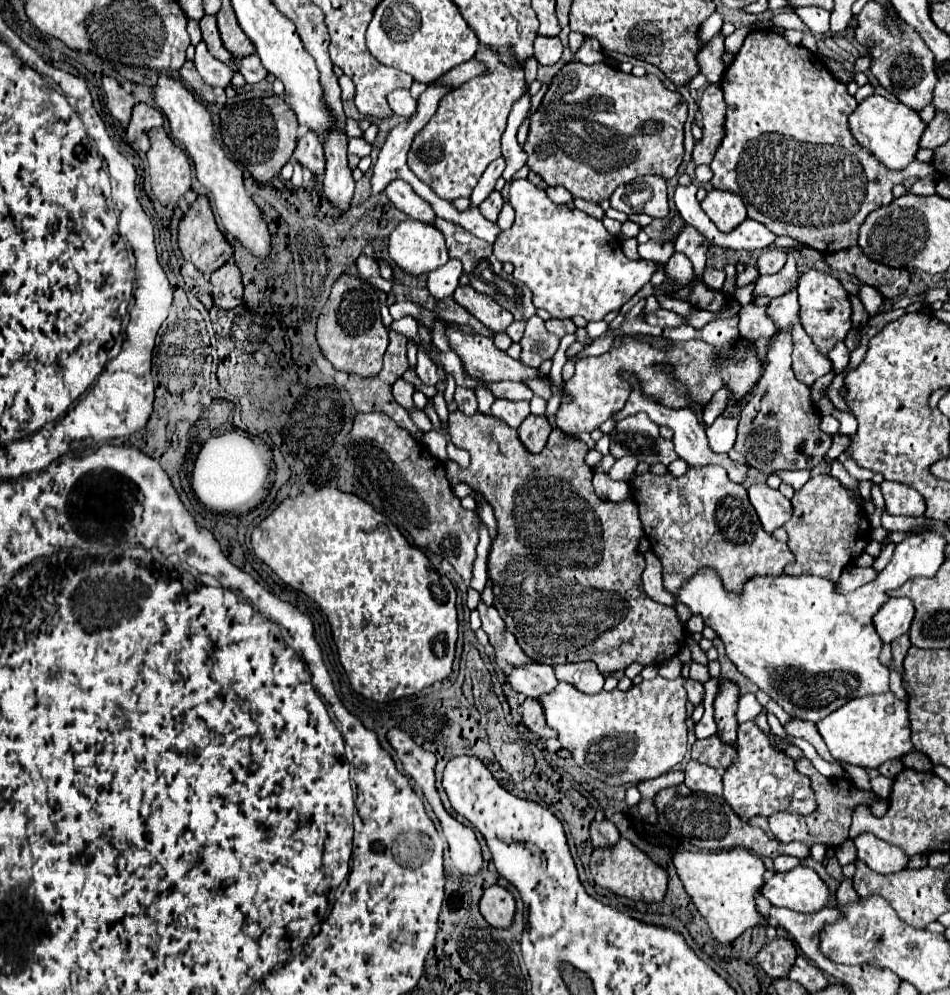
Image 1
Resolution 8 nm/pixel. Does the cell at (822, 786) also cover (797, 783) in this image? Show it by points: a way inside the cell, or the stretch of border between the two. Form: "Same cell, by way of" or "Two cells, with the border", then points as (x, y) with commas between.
Two cells, with the border (768, 818), (774, 813), (779, 812), (809, 815), (816, 810), (817, 803), (811, 788), (810, 778), (796, 769), (795, 762)

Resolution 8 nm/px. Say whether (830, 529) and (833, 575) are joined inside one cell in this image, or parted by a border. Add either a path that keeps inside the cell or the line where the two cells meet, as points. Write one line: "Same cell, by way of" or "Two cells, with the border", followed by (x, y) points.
Same cell, by way of (833, 552)

